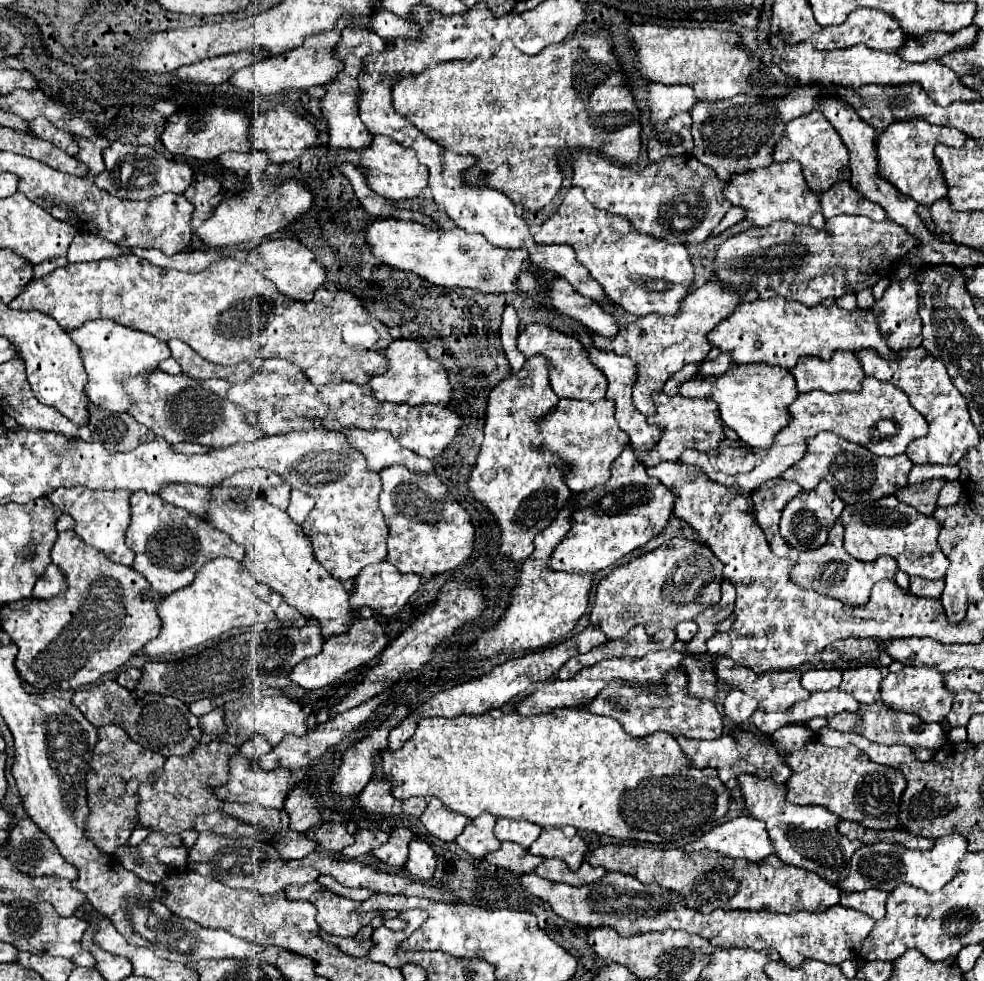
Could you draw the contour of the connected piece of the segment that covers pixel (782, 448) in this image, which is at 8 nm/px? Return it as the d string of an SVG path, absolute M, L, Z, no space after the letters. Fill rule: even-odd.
M866 376L862 380L860 392L828 394L822 390L812 390L806 394L798 394L798 398L788 406L788 414L790 414L790 422L776 434L772 446L754 450L758 456L758 464L752 472L736 474L736 476L728 476L722 472L708 472L706 476L718 484L724 484L728 488L742 488L744 494L750 494L766 480L780 478L784 470L796 464L804 456L804 440L808 436L816 436L820 432L832 432L854 444L868 448L874 456L896 456L896 454L902 454L912 440L928 434L928 422L924 420L924 416L918 414L916 408L910 406L908 396L900 388L896 388L892 382L882 382L872 376ZM880 420L894 422L896 426L894 436L878 436L876 424Z

